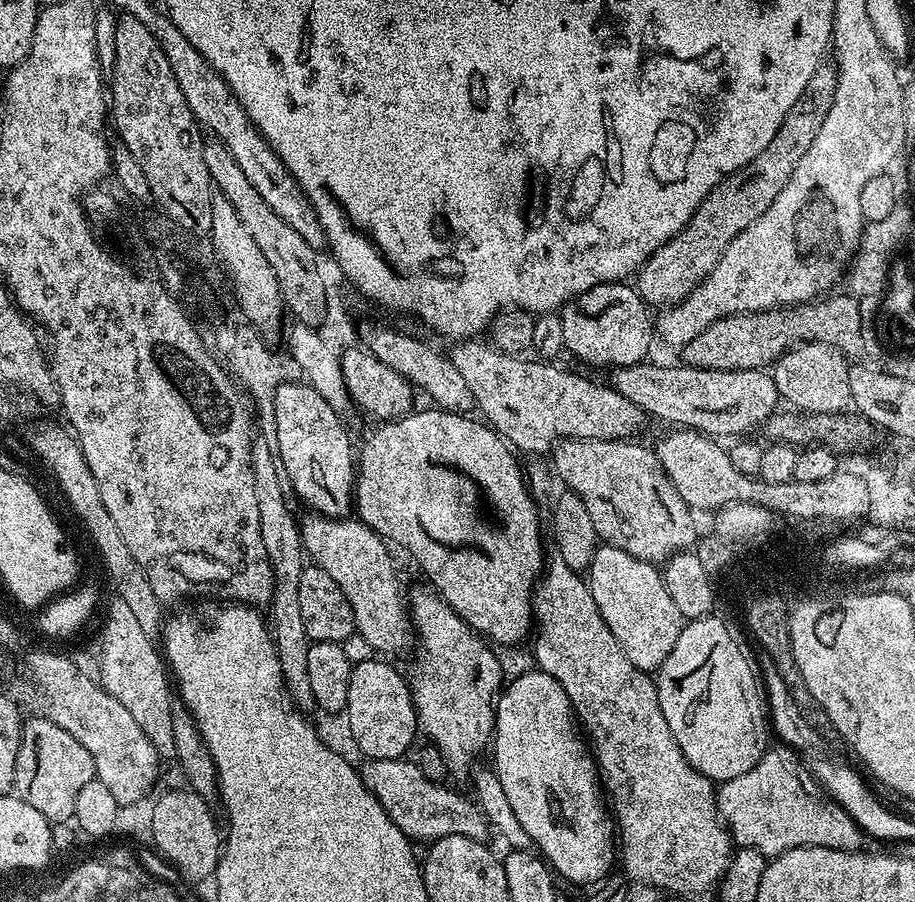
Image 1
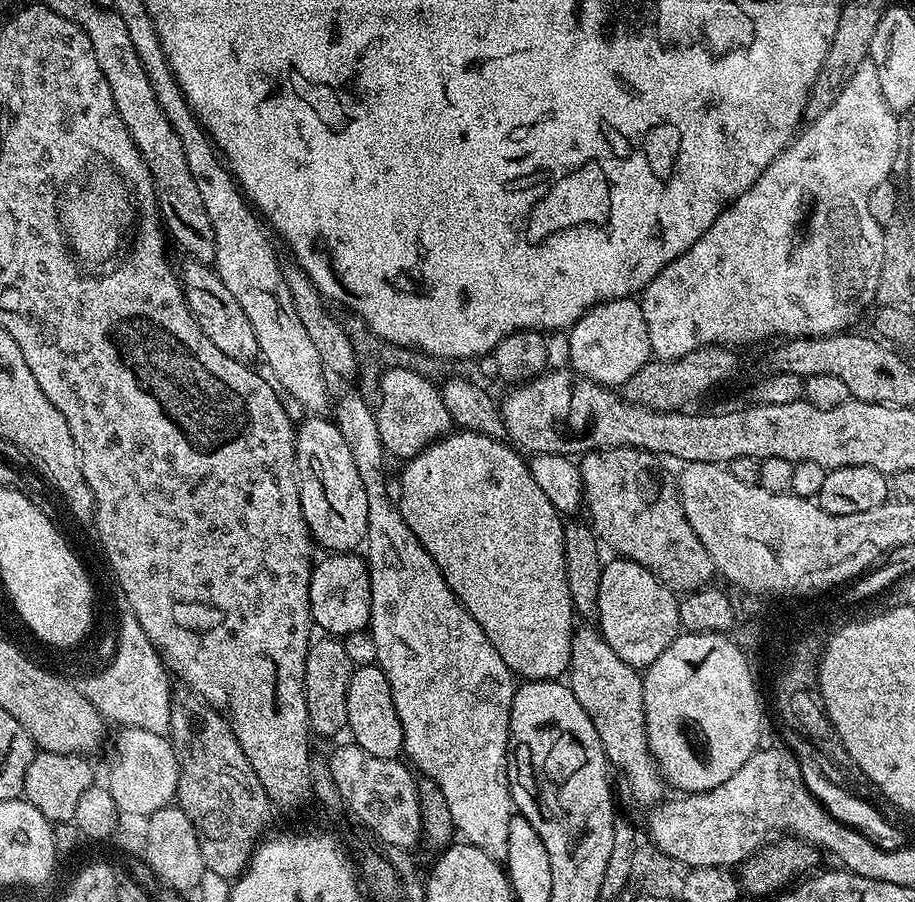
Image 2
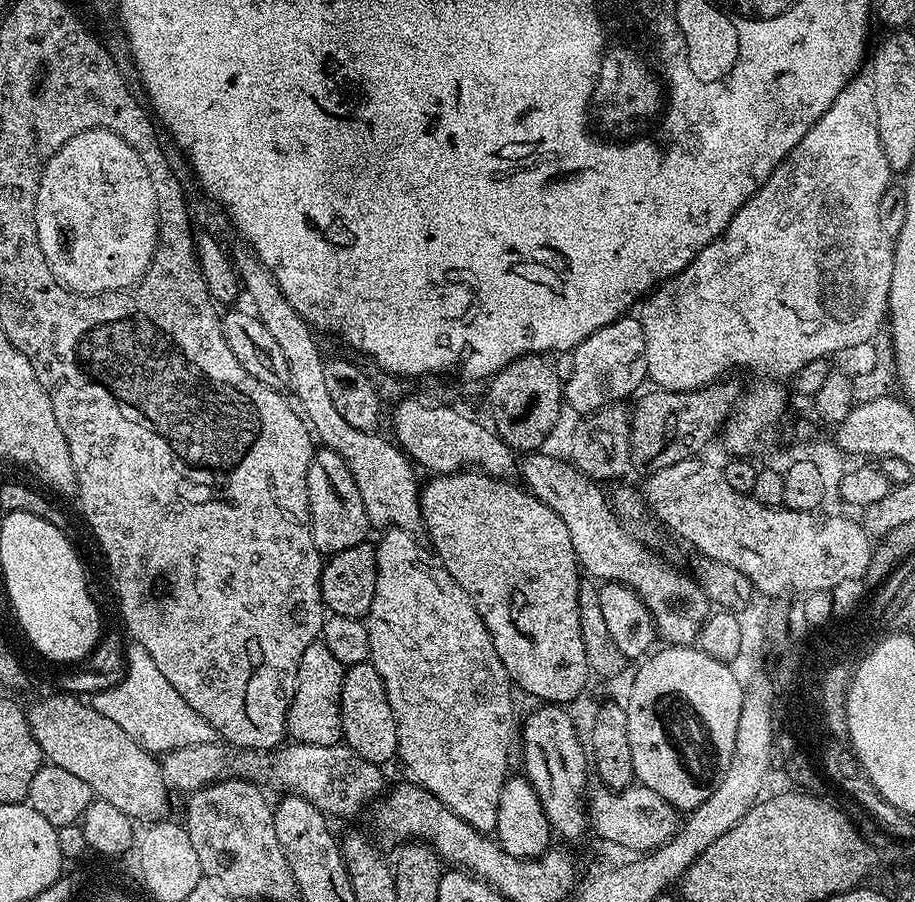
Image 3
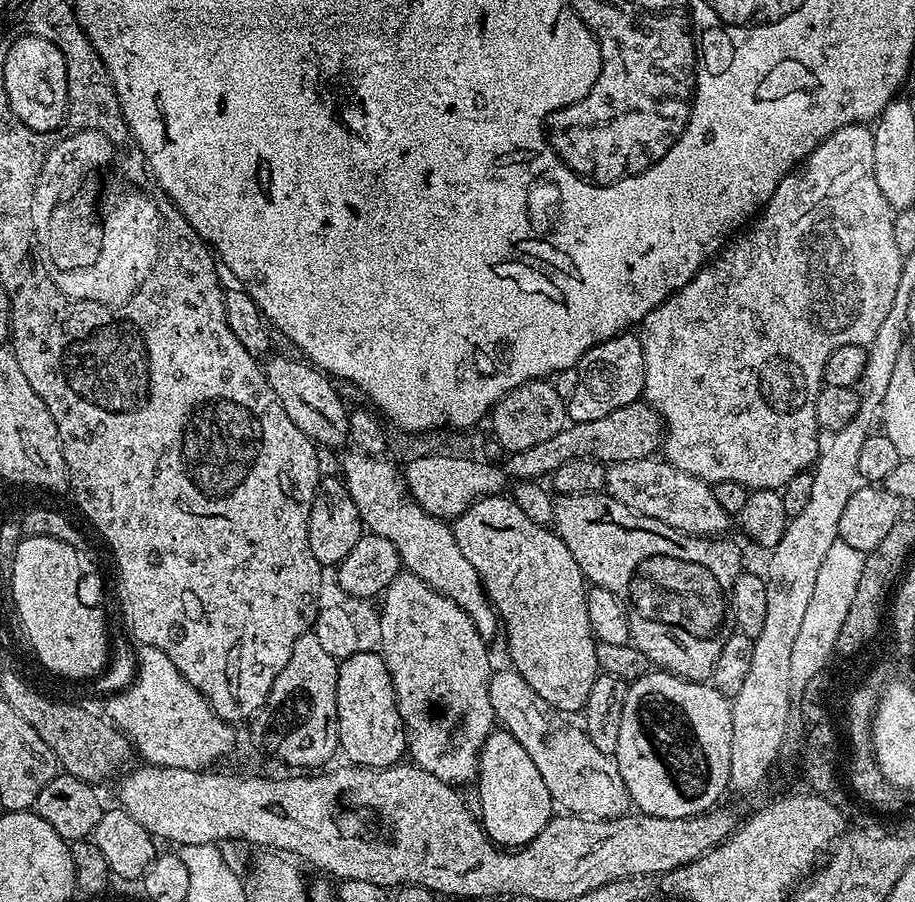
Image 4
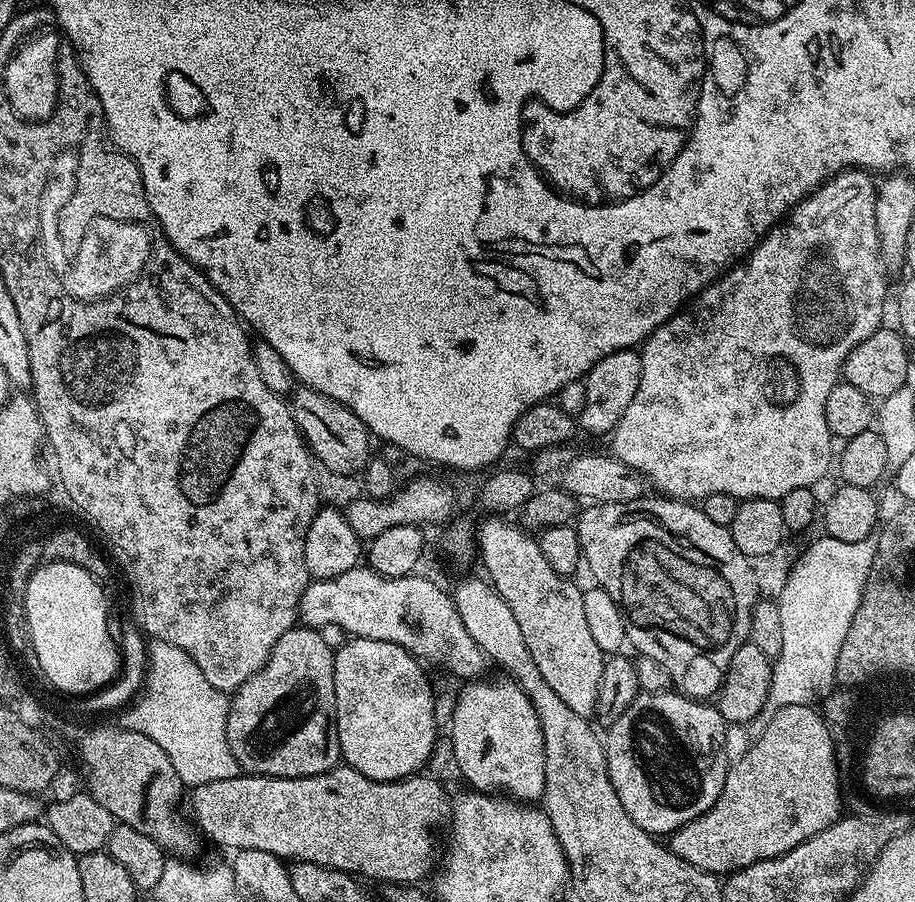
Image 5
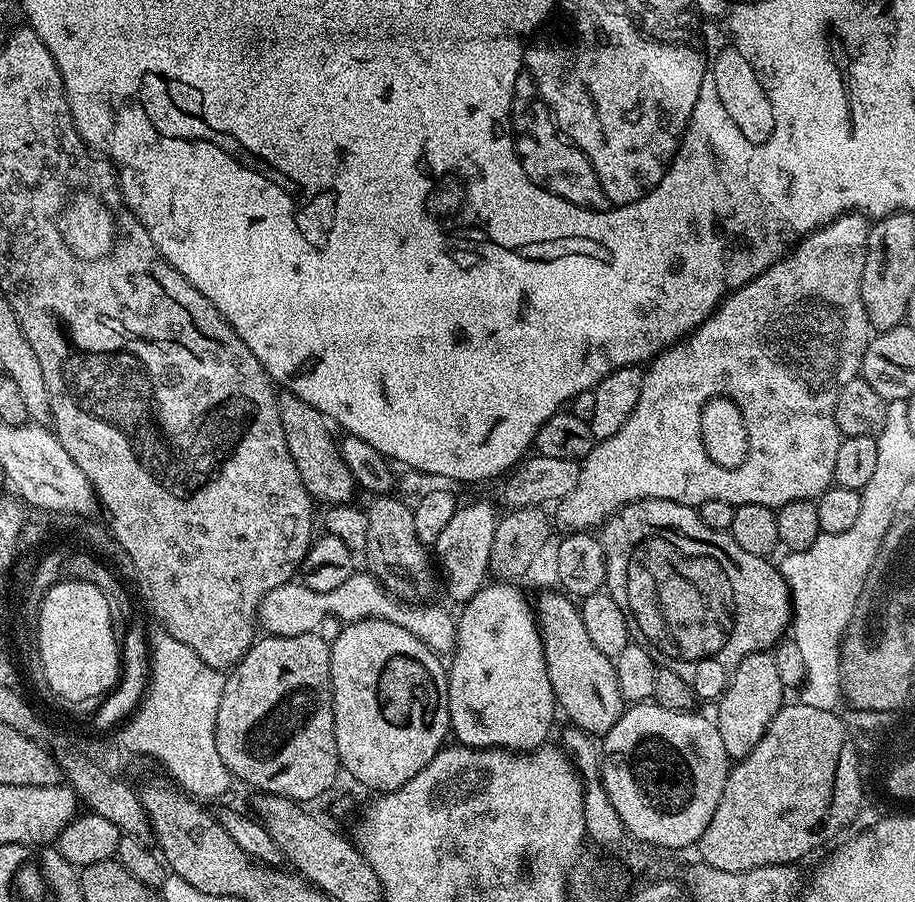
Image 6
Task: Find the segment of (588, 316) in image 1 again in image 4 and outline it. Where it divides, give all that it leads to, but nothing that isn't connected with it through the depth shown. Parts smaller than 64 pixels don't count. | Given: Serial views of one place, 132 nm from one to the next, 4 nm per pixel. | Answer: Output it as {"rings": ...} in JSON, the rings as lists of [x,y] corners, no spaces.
{"rings":[[[631,331],[620,333],[601,344],[595,344],[576,365],[578,387],[566,401],[568,418],[573,424],[594,422],[594,418],[606,418],[622,406],[630,406],[644,394],[644,355],[639,335]]]}

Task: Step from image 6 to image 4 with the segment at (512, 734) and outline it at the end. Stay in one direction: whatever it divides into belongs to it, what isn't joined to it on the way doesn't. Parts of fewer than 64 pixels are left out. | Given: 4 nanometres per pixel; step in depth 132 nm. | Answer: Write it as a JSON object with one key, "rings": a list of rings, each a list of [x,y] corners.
{"rings":[[[503,730],[489,732],[484,745],[480,748],[480,763],[476,765],[474,787],[480,791],[480,808],[478,816],[484,826],[484,832],[492,839],[492,843],[508,850],[516,850],[531,842],[547,826],[554,815],[554,805],[550,790],[546,790],[546,782],[542,782],[542,774],[538,774],[538,766],[526,750],[512,735]]]}

